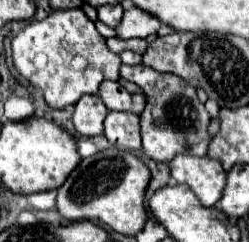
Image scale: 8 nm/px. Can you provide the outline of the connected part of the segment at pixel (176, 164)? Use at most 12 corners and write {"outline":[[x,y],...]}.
{"outline":[[208,157],[170,161],[176,183],[188,185],[204,207],[222,197],[226,171]]}

